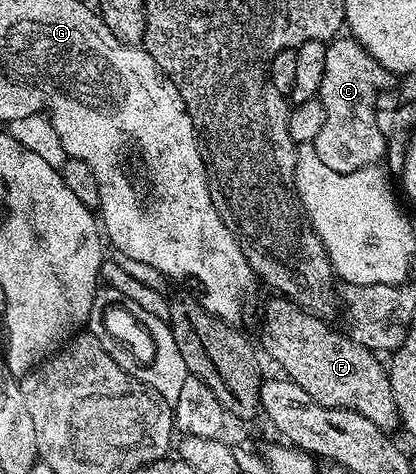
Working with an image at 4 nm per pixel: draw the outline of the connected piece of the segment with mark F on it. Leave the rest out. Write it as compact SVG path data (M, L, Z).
M272 297L264 307L260 339L269 357L284 370L281 372L302 385L315 403L357 411L384 431L395 432L400 427L400 414L394 405L385 364L376 360L377 352L354 342L347 334L331 331L324 323L327 322L321 316L303 311L289 299Z

